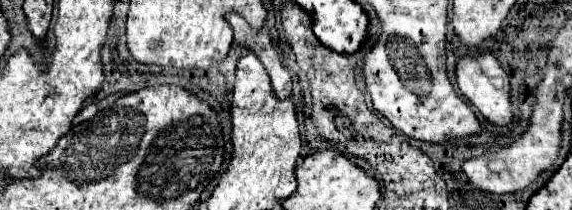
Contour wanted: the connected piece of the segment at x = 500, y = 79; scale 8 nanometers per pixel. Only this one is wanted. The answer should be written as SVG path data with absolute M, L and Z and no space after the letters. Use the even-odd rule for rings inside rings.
M490 53L464 55L456 59L456 85L462 95L494 125L512 123L512 105L510 105L510 81L500 63Z

